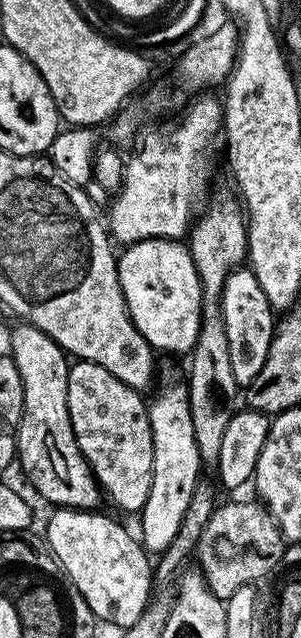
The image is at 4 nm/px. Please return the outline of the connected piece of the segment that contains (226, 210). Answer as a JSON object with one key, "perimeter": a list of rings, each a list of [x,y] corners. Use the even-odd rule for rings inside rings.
{"perimeter":[[[218,195],[214,200],[211,198],[205,204],[206,212],[204,207],[188,235],[192,261],[202,282],[202,324],[196,345],[188,355],[188,360],[190,359],[188,386],[192,429],[196,433],[196,449],[200,449],[200,457],[206,465],[217,464],[224,429],[228,429],[228,421],[232,421],[240,403],[240,385],[236,377],[232,377],[232,360],[228,357],[228,333],[224,333],[220,300],[226,278],[247,262],[249,243],[246,236],[244,208],[241,202],[231,195]]]}

